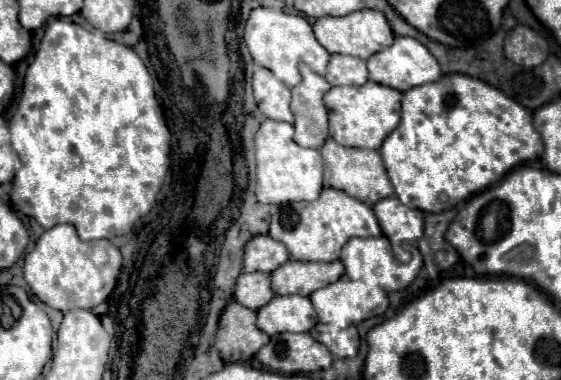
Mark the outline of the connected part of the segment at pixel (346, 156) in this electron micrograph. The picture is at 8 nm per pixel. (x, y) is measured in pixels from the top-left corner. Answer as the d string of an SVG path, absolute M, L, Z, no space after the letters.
M328 138L328 142L322 148L322 158L324 158L324 186L342 190L348 196L364 202L366 206L374 206L378 200L394 194L394 186L376 150L346 148L346 146L340 146L336 140Z

